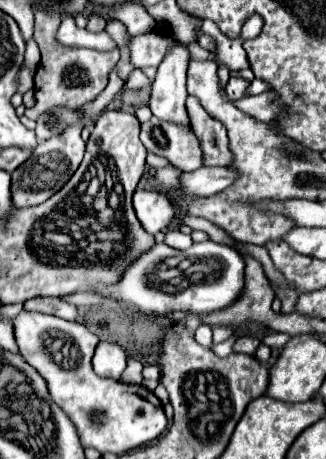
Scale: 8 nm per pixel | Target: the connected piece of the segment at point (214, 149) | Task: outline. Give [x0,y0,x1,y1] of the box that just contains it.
[186,96,233,166]

